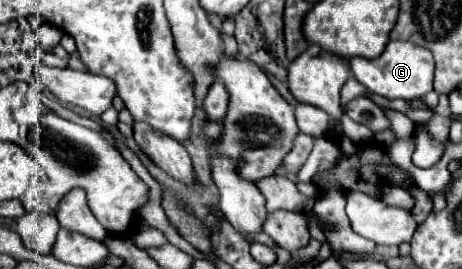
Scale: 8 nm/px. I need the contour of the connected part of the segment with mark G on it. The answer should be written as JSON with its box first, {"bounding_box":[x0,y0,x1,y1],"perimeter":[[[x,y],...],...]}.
{"bounding_box":[350,41,434,99],"perimeter":[[[390,41],[384,49],[384,53],[376,59],[364,59],[364,57],[354,57],[350,59],[350,69],[354,77],[366,85],[372,93],[386,97],[386,99],[418,99],[432,91],[432,79],[434,79],[434,61],[432,53],[428,49],[412,45],[408,41]]]}

